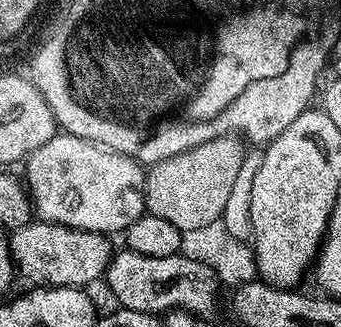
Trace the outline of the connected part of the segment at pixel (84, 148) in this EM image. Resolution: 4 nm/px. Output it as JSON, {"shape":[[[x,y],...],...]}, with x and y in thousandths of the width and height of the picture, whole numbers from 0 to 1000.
{"shape":[[[170,407],[150,419],[150,431],[138,431],[138,443],[114,443],[114,456],[91,465],[70,489],[70,511],[67,547],[97,612],[106,667],[123,682],[170,682],[208,700],[276,706],[320,725],[328,706],[361,713],[408,661],[428,654],[425,523],[416,502],[323,450],[299,450],[293,437]]]}

